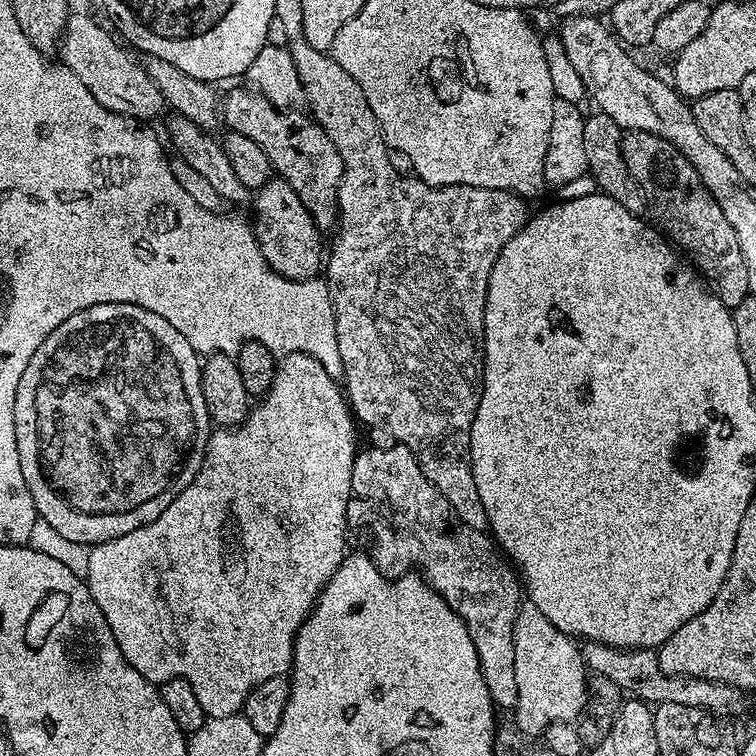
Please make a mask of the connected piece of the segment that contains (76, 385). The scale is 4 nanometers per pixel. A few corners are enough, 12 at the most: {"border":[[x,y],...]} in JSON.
{"border":[[95,304],[14,398],[37,517],[157,520],[210,435],[201,357]]}

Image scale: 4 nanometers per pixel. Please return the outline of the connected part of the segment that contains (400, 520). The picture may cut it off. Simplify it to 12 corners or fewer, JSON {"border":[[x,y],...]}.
{"border":[[405,444],[364,447],[347,524],[464,620],[492,701],[517,702],[522,584]]}

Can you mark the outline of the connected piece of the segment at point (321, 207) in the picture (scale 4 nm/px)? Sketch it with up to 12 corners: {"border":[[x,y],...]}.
{"border":[[260,92],[223,97],[223,123],[266,150],[317,228],[335,229],[344,167],[311,115]]}

